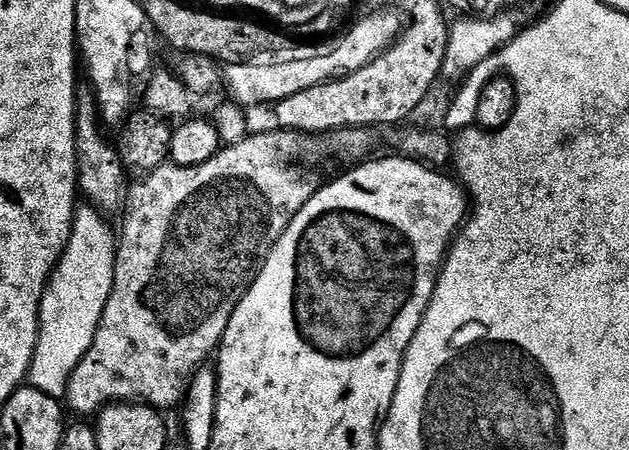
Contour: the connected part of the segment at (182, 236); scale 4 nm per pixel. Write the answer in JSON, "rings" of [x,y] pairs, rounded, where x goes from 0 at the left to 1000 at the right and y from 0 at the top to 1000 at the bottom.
{"rings":[[[436,291],[394,300],[364,336],[351,333],[332,360],[307,371],[266,360],[207,416],[192,484],[196,511],[186,533],[180,644],[148,769],[107,853],[110,911],[148,924],[178,893],[219,893],[261,911],[272,889],[296,882],[305,836],[347,780],[370,689],[377,689],[434,556],[439,527],[412,533],[410,507],[418,489],[437,489],[444,511],[458,504],[463,482],[494,436],[496,411],[482,402],[467,364],[475,353],[539,351],[539,329],[520,329],[520,298]]]}

